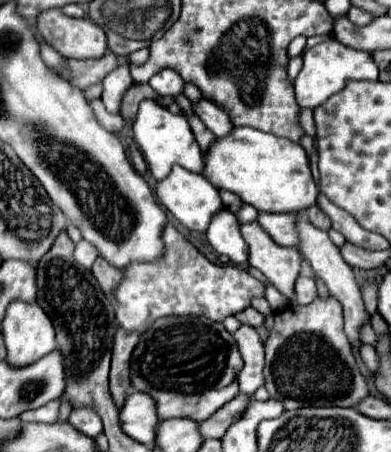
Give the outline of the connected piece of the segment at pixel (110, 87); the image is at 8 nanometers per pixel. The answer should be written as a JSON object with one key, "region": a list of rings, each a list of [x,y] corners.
{"region":[[[124,59],[110,75],[106,75],[106,79],[102,81],[104,91],[102,91],[102,101],[108,113],[118,113],[120,111],[120,103],[122,103],[122,95],[128,91],[128,87],[132,85],[132,75],[130,75],[130,67],[128,61]]]}

